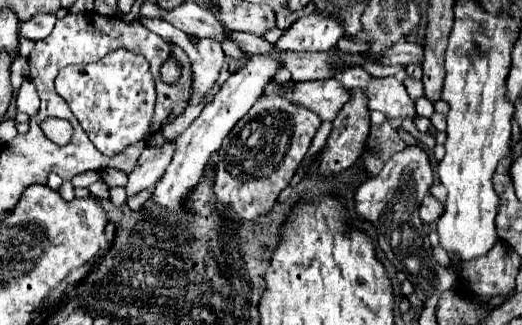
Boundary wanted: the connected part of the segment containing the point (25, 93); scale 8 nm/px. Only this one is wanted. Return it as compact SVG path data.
M25 81L19 89L19 97L17 97L17 111L23 111L27 115L37 115L39 111L39 95L37 89L31 81Z

